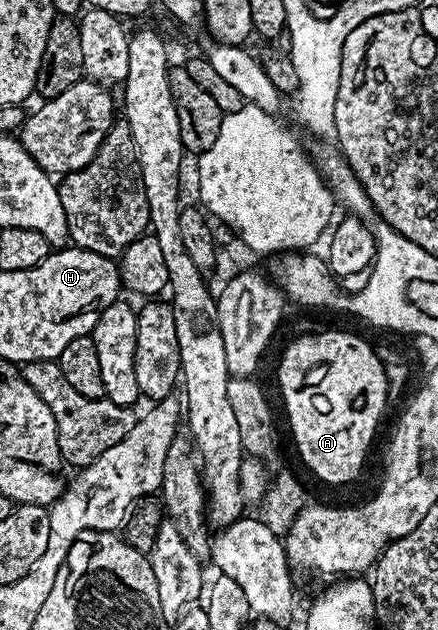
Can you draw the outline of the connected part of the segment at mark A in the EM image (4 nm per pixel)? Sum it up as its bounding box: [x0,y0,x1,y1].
[279,333,389,485]

